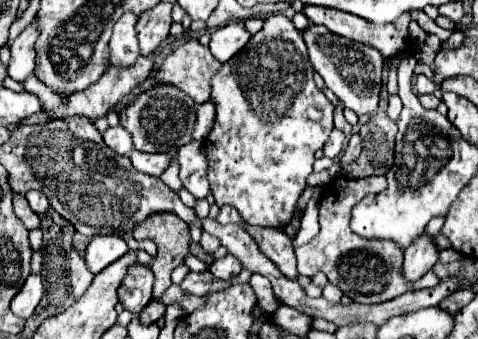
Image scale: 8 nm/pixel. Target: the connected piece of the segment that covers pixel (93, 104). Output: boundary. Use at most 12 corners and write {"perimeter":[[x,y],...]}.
{"perimeter":[[153,55],[109,67],[49,119],[105,117],[153,71]]}

